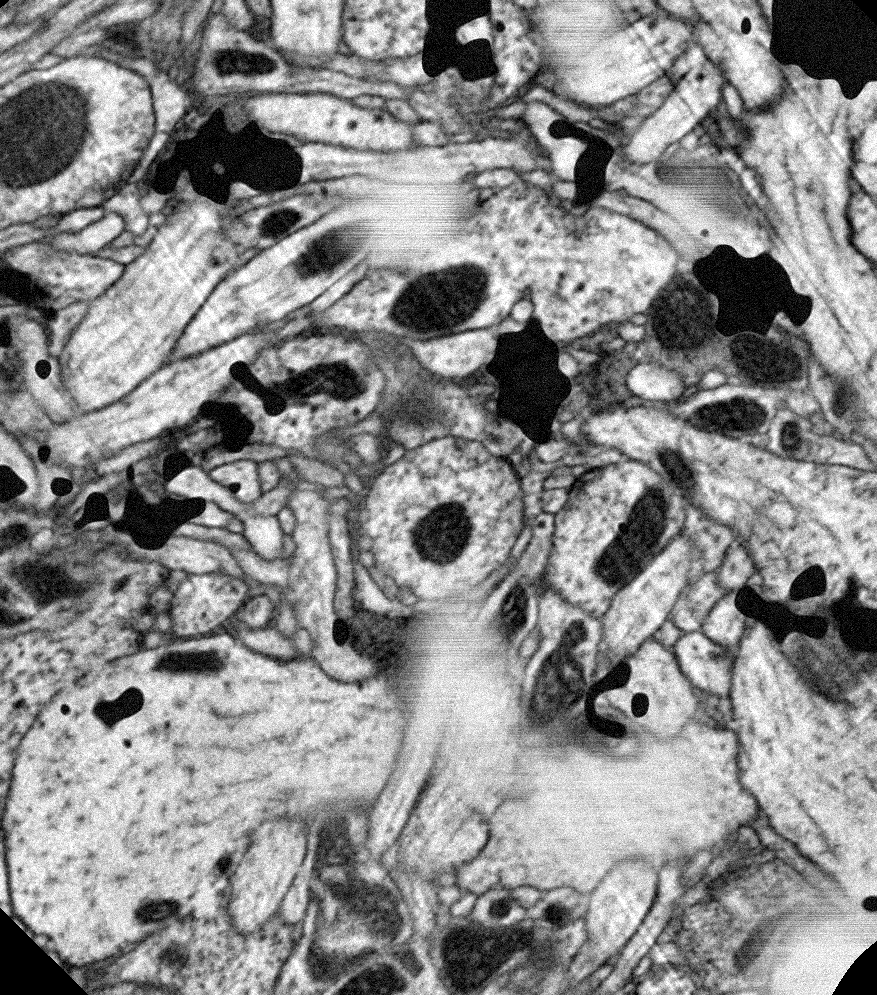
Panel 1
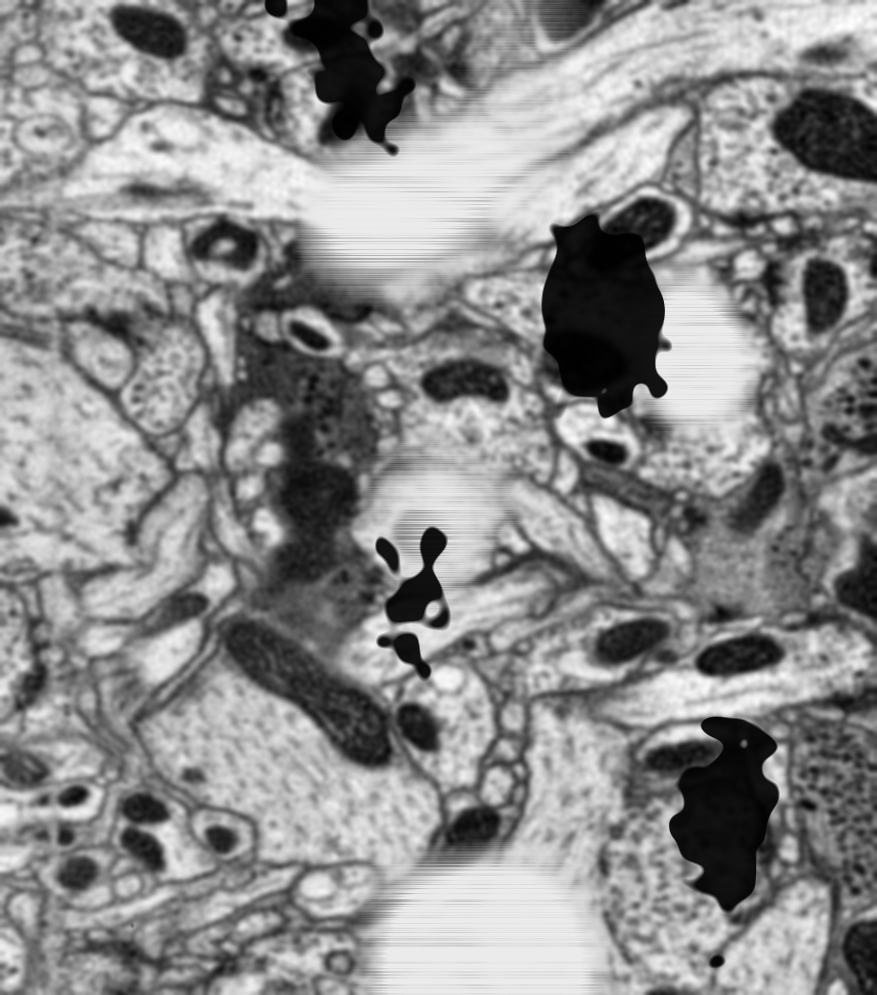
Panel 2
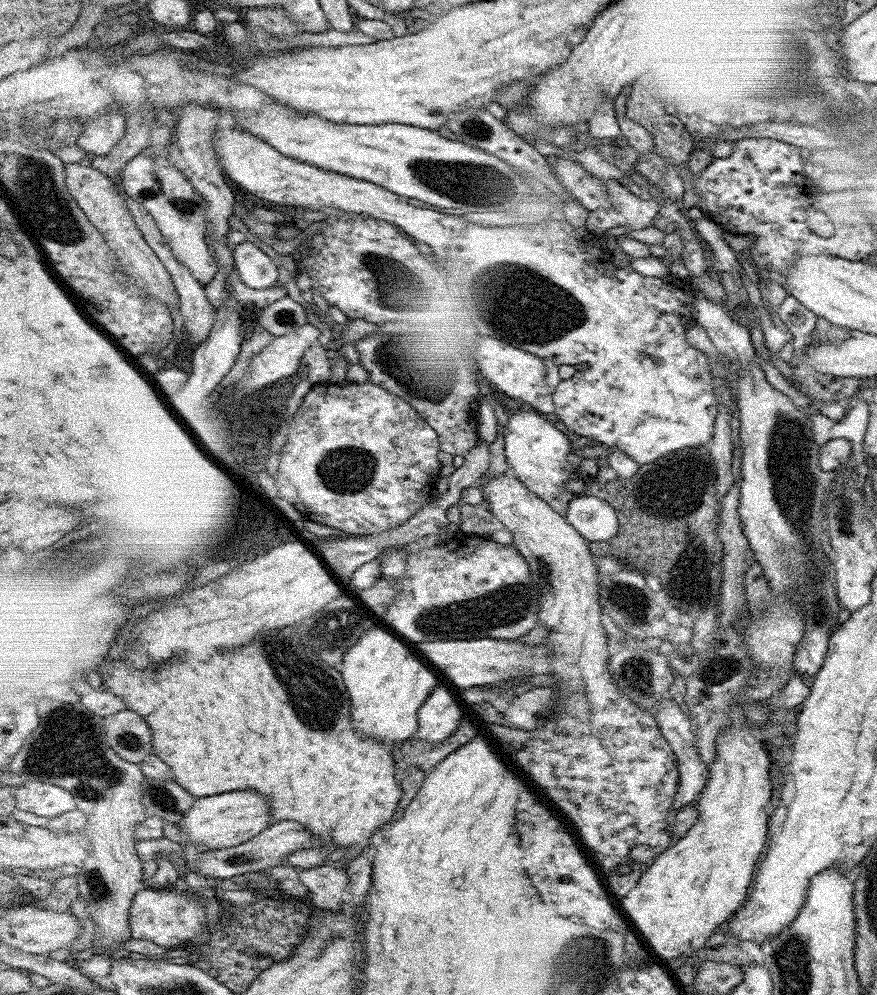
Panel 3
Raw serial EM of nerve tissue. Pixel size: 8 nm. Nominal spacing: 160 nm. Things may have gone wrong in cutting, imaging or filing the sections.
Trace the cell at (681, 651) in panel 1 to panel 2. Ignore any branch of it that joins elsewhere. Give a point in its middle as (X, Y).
(496, 788)

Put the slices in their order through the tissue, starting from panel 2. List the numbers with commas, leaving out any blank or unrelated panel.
2, 3, 1

